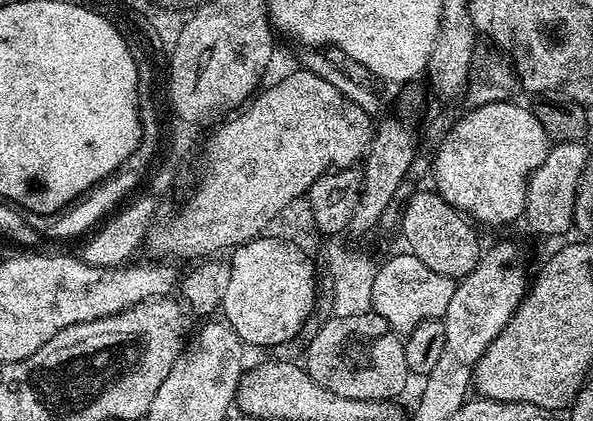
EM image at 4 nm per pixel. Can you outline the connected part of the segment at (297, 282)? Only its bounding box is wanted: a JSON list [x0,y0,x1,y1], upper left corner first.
[220,236,318,348]

